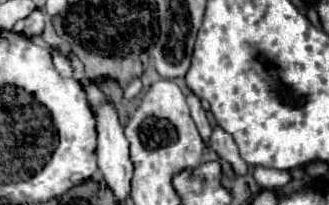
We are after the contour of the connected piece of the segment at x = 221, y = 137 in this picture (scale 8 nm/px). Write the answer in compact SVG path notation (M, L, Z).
M220 126L214 128L214 132L212 132L212 150L234 168L236 176L248 174L248 164L240 158L234 138L228 132L224 132Z

